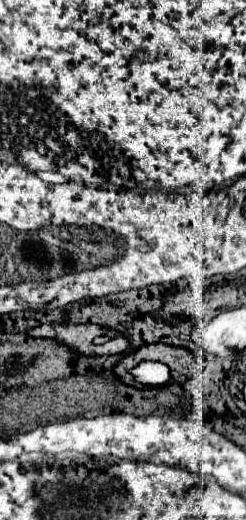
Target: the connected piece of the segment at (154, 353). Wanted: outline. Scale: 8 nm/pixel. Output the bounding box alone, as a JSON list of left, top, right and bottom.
[116,343,198,383]

